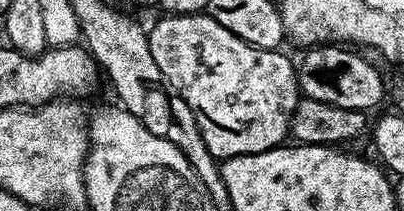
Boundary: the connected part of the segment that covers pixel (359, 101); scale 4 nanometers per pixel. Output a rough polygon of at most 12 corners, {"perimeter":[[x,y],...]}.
{"perimeter":[[322,42],[296,65],[307,100],[365,112],[385,80],[357,52]]}

